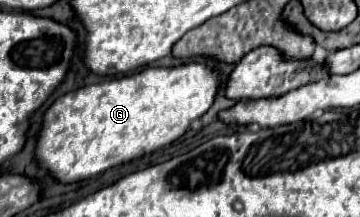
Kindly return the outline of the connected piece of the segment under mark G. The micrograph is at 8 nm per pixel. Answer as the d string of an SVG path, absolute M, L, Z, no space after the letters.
M185 63L177 67L149 67L121 79L103 81L97 85L81 87L77 93L67 93L55 99L43 117L43 129L39 133L37 157L39 165L53 173L61 183L83 181L103 173L115 165L133 161L147 153L153 153L173 141L177 141L191 127L195 119L209 111L221 85L221 71L207 67L205 63Z

